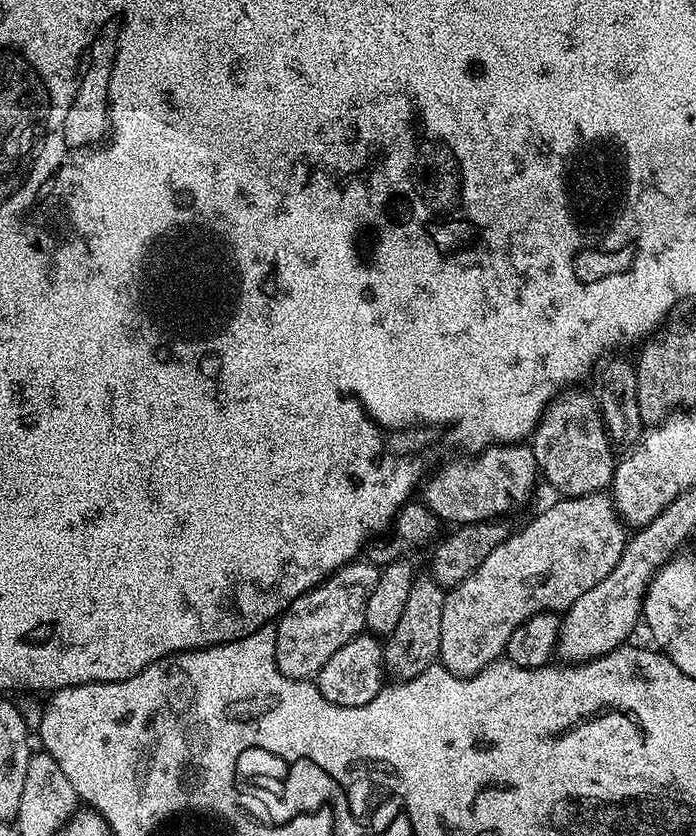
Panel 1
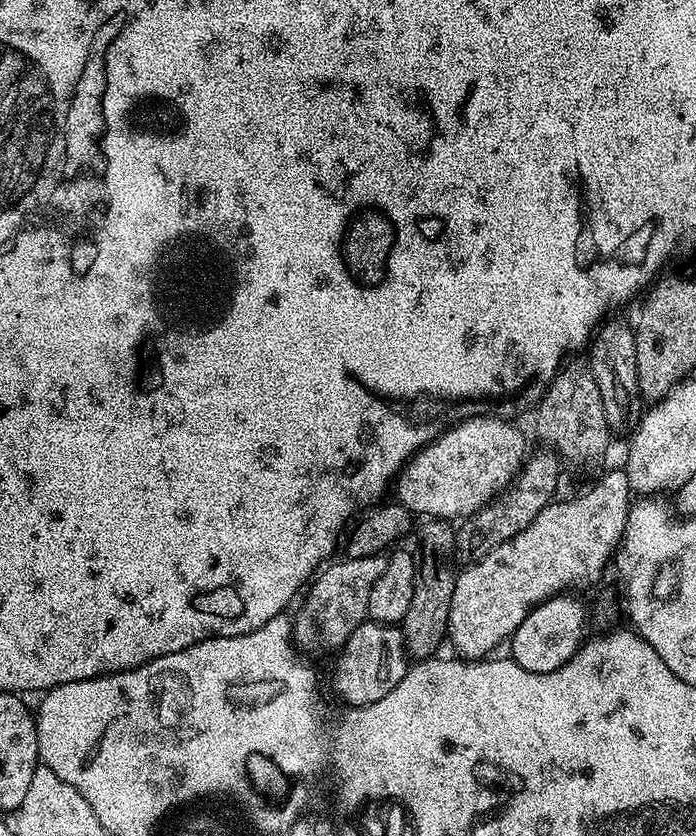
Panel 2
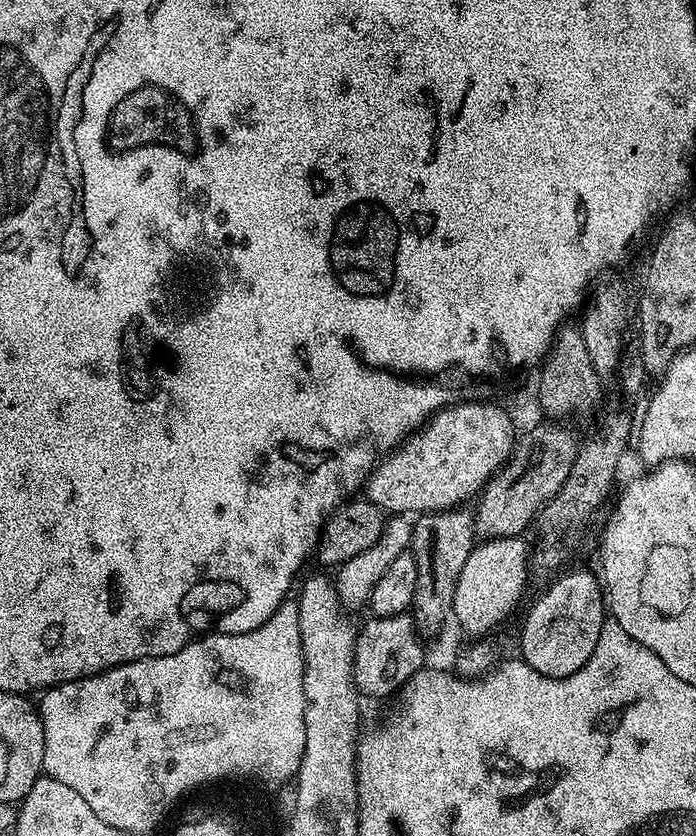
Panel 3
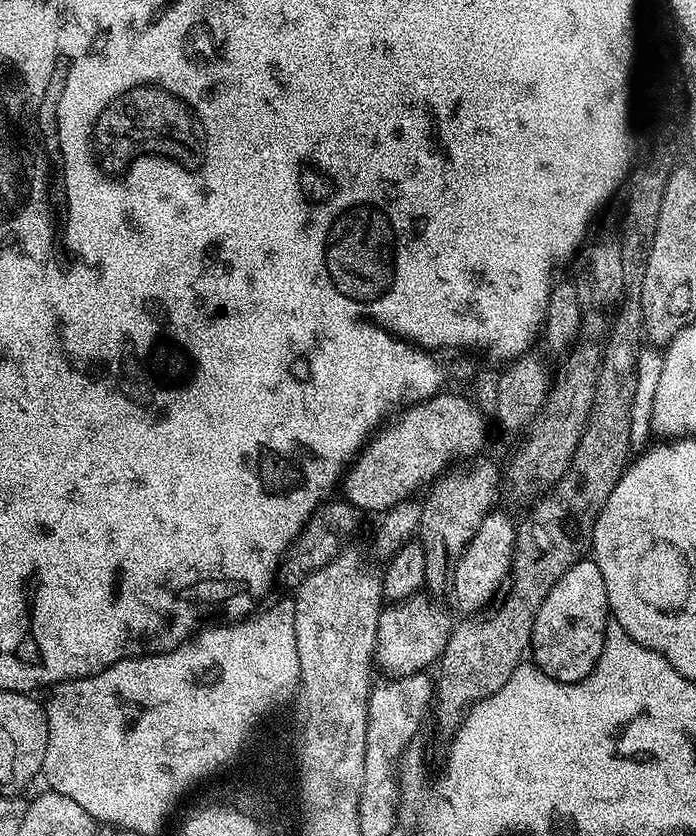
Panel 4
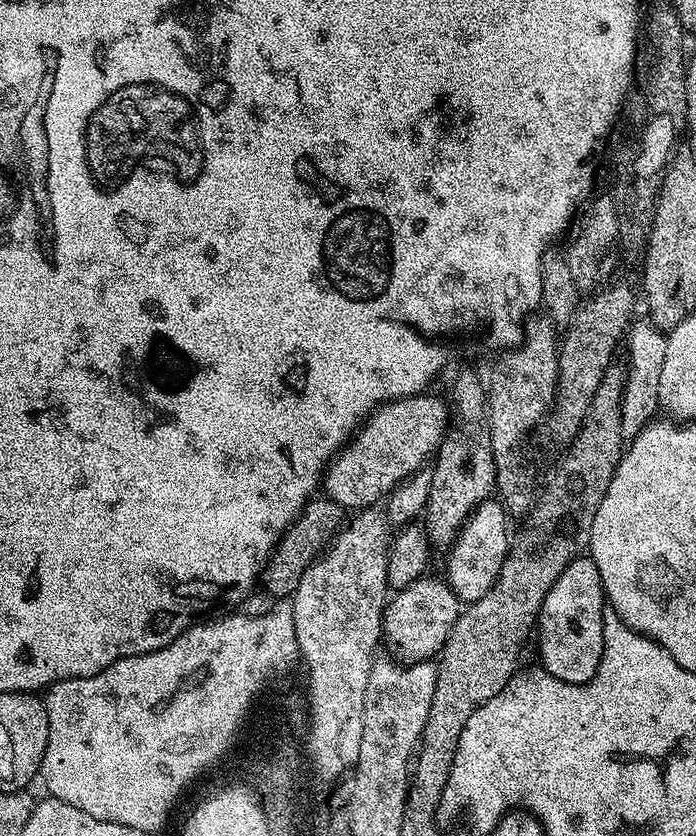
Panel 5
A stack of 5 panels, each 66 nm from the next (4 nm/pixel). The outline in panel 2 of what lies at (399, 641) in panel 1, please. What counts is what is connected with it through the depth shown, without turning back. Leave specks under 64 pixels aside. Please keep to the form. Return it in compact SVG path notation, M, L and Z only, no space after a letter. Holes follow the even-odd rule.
M429 519L420 528L420 552L418 556L418 575L414 586L414 599L410 602L410 610L406 610L406 618L402 625L404 634L404 651L413 661L429 659L432 652L446 640L448 615L450 614L450 598L454 594L455 579L440 565L440 556L436 552L451 553L455 546L457 529L451 523Z

